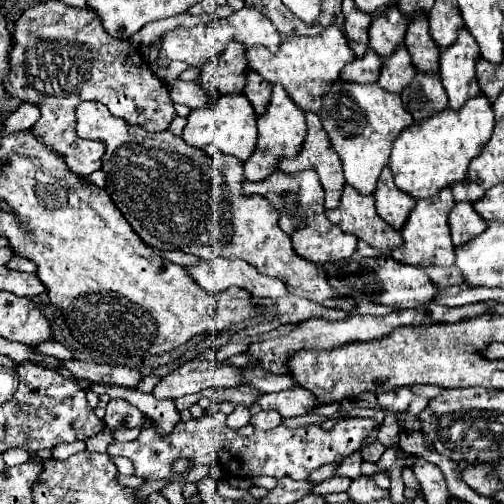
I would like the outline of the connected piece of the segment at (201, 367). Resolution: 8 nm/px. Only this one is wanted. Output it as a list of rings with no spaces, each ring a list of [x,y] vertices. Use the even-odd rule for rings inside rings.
[[[194,359],[164,375],[154,387],[154,395],[158,399],[176,399],[188,393],[200,393],[208,387],[234,387],[240,381],[240,371],[226,363]]]

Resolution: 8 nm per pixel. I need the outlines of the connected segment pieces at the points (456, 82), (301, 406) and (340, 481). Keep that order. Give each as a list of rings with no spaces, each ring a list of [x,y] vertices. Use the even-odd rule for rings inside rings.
[[[460,27],[456,41],[440,51],[440,79],[452,109],[460,109],[466,99],[480,93],[474,69],[478,57],[480,49],[476,47],[476,41],[466,27]]]
[[[296,385],[278,393],[260,395],[256,399],[256,405],[260,405],[262,409],[280,411],[282,417],[296,417],[310,411],[316,405],[316,397],[308,389]]]
[[[336,475],[336,477],[330,477],[330,479],[322,481],[322,483],[318,483],[316,487],[312,487],[312,493],[326,495],[326,493],[334,493],[334,491],[346,491],[348,485],[350,485],[350,479]]]

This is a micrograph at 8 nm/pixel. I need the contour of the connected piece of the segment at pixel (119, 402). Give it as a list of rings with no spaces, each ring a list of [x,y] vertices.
[[[110,399],[106,407],[106,417],[104,423],[108,427],[142,427],[146,421],[146,415],[128,403],[126,399]]]

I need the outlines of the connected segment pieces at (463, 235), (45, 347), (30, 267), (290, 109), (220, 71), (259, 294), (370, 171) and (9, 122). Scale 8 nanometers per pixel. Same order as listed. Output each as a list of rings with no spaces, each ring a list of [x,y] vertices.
[[[456,203],[448,215],[448,225],[454,245],[466,243],[468,239],[480,235],[486,229],[486,221],[476,215],[472,203]]]
[[[53,339],[40,344],[37,350],[44,355],[53,356],[60,360],[75,359],[74,355],[69,349]]]
[[[13,257],[6,266],[12,270],[18,271],[36,271],[36,265],[33,261],[21,257]]]
[[[272,85],[272,97],[262,115],[258,115],[258,143],[254,153],[248,157],[244,163],[244,177],[250,181],[260,181],[266,179],[274,169],[278,169],[276,161],[280,157],[292,157],[296,151],[300,151],[302,141],[306,135],[306,121],[304,121],[304,111],[292,103],[288,93],[284,91],[282,85]]]
[[[230,41],[218,61],[210,61],[202,67],[198,85],[206,93],[208,89],[216,89],[218,93],[242,93],[244,71],[248,69],[244,51],[246,51],[244,45]]]
[[[242,259],[202,261],[196,267],[186,267],[208,293],[220,293],[228,287],[240,287],[250,291],[256,299],[280,299],[288,295],[286,285],[276,277],[266,277]]]
[[[338,79],[324,95],[318,117],[330,137],[332,149],[342,159],[346,183],[360,193],[374,193],[398,133],[412,123],[412,115],[402,107],[400,95],[384,91],[378,83],[348,83]]]
[[[24,103],[20,105],[14,113],[10,113],[10,117],[6,119],[4,127],[6,131],[20,131],[20,129],[28,129],[36,123],[36,119],[40,119],[40,107],[32,105],[32,103]]]

